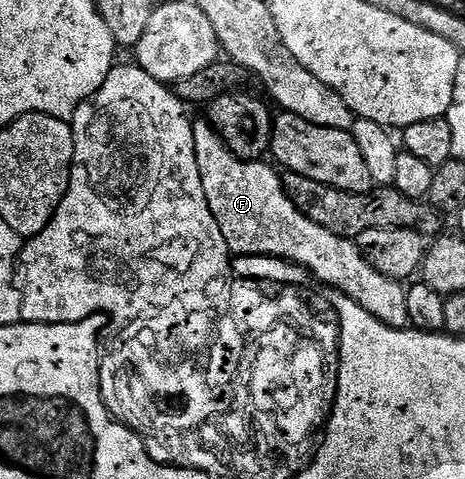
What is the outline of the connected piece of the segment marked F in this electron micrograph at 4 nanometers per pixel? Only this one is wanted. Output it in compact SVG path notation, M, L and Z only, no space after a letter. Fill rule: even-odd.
M206 120L194 123L193 144L197 152L197 168L201 172L201 184L205 188L205 200L209 200L209 208L217 220L217 228L221 228L221 236L225 236L225 244L232 255L264 254L274 258L287 258L290 262L305 267L314 277L316 274L320 283L334 286L342 294L348 294L352 300L361 304L368 315L377 316L385 325L398 330L406 330L411 326L408 287L400 279L385 276L377 268L373 268L366 253L352 239L329 232L329 228L321 224L313 224L313 220L300 212L285 192L280 171L274 165L266 166L266 161L263 160L241 160L221 141L217 131Z

